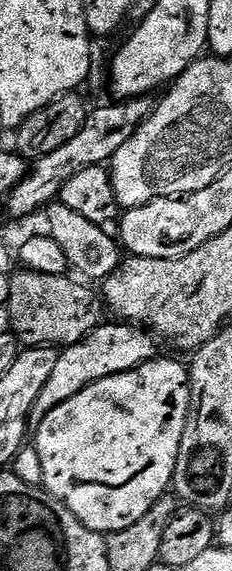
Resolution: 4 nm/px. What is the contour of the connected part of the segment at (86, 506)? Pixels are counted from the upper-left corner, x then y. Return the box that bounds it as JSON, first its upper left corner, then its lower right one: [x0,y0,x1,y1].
[32,356,190,536]

